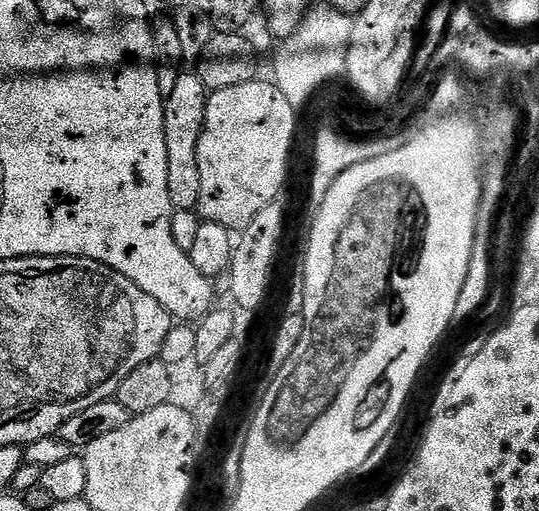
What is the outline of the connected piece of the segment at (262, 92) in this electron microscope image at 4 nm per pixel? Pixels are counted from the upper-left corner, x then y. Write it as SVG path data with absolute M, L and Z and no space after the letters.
M258 78L243 86L227 86L227 90L210 91L203 134L199 138L199 202L195 209L204 222L215 222L234 234L244 232L263 206L278 199L289 172L289 151L297 132L298 109L287 102L273 82Z

